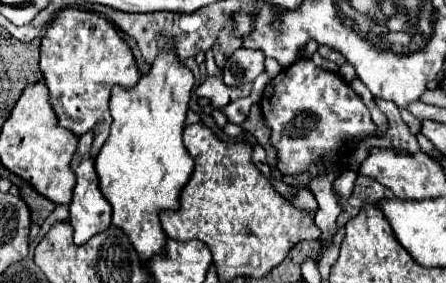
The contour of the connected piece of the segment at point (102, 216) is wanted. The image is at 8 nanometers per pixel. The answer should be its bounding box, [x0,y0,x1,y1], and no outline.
[68,132,112,246]

